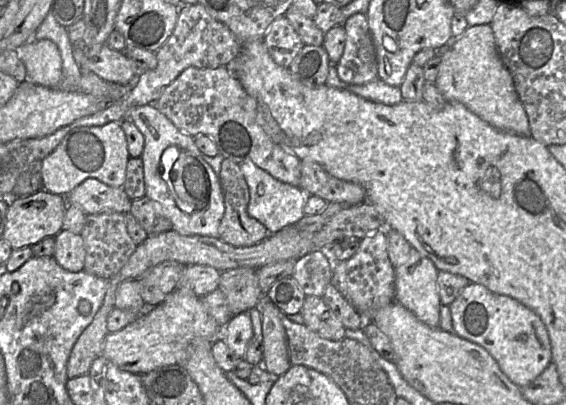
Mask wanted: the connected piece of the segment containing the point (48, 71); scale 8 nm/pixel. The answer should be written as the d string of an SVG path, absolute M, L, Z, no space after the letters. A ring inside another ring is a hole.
M31 40L19 49L26 68L26 80L48 88L57 88L62 80L62 58L50 40Z

